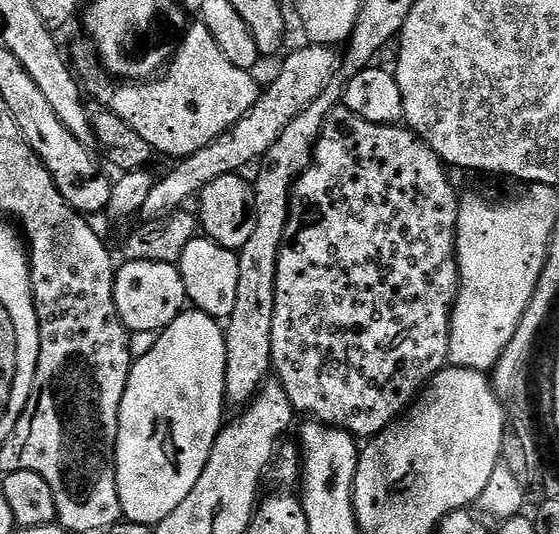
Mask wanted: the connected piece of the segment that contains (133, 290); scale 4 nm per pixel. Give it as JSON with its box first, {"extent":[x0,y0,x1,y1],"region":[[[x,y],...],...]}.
{"extent":[113,261,186,333],"region":[[[159,261],[122,262],[113,277],[115,309],[130,333],[162,332],[186,310],[185,286],[180,266]]]}

